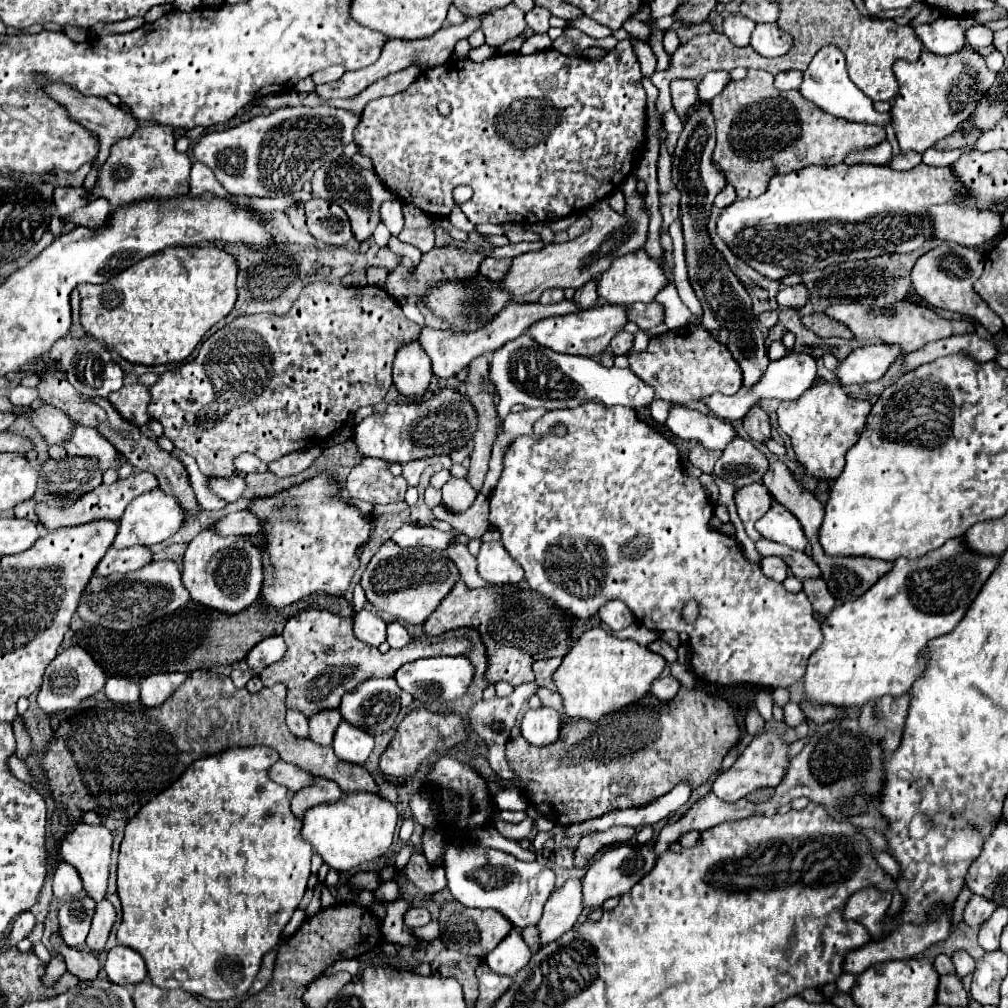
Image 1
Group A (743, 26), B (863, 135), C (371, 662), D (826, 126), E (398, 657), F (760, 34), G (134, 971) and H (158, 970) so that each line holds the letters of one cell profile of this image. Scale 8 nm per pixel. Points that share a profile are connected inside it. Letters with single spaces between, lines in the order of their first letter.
A
B D
C E
F
G
H

